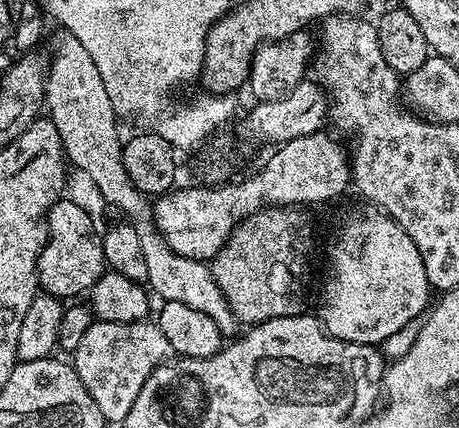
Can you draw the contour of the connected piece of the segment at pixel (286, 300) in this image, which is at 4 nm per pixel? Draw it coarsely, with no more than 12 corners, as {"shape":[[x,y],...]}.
{"shape":[[263,207],[208,266],[235,320],[303,314],[310,215]]}

